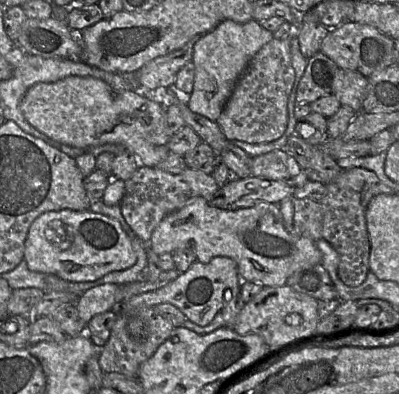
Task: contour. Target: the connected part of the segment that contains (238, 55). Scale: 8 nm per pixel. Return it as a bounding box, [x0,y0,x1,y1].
[186,19,273,122]

